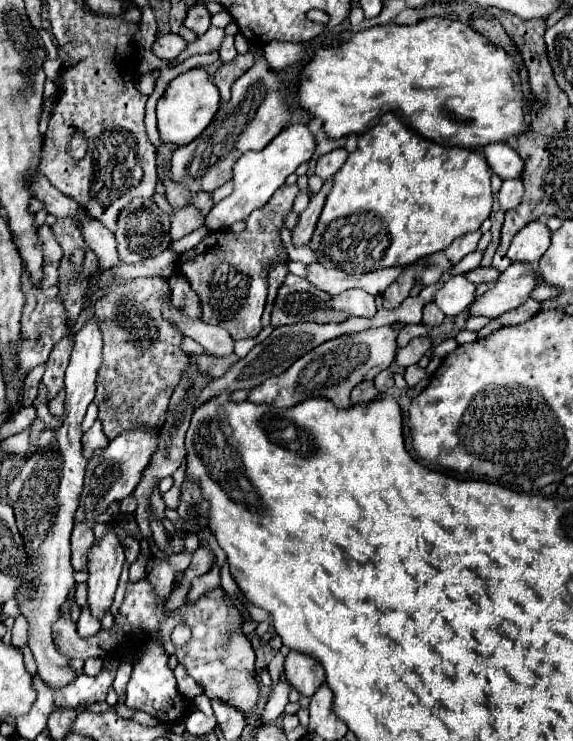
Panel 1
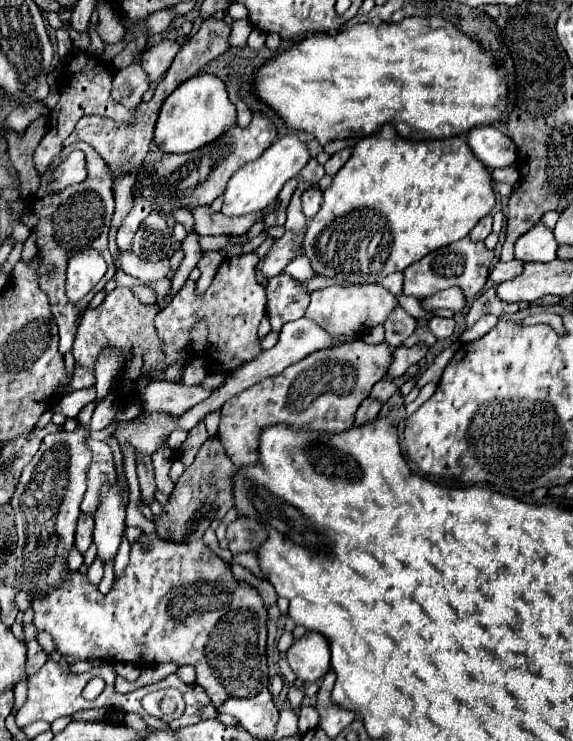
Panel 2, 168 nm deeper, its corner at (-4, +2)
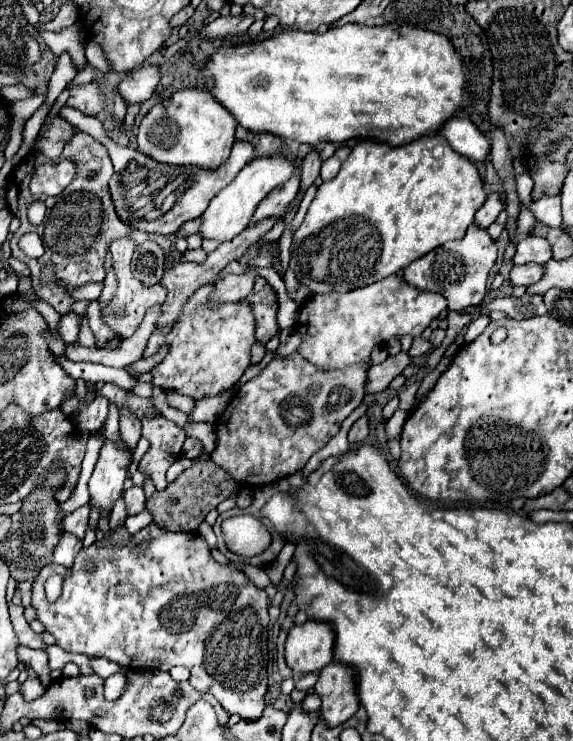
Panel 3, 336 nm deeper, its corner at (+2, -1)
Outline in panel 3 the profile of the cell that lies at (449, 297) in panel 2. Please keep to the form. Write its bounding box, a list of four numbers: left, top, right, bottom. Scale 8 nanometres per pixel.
[295,274,445,372]

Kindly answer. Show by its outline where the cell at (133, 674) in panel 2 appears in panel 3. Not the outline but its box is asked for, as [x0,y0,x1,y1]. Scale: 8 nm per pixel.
[91,658,125,678]

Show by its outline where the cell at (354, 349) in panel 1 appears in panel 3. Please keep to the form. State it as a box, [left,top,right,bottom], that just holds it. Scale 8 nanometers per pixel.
[211,352,367,486]

